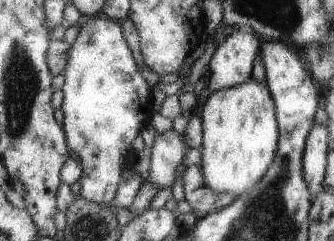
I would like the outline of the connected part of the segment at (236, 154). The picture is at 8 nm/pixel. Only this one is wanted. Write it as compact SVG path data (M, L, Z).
M252 78L248 84L211 93L203 106L199 165L204 168L204 182L208 188L220 194L230 192L240 198L246 192L252 192L279 155L280 128L276 103L265 84L266 79L256 82Z

